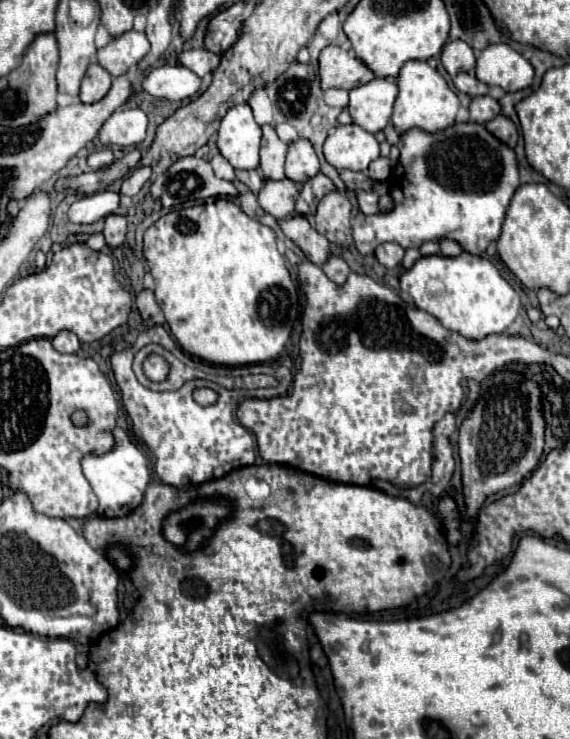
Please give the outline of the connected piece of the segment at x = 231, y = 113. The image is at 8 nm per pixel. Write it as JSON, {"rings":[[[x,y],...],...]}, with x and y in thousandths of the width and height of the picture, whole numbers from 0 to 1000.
{"rings":[[[412,142],[388,161],[381,180],[384,207],[412,229],[451,229],[458,172],[447,166],[437,142]]]}

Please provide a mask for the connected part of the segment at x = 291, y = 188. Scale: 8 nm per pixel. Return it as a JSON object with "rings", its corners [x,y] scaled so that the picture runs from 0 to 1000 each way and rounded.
{"rings":[[[511,242],[465,245],[454,261],[454,275],[465,283],[465,288],[479,291],[482,296],[504,296],[518,291],[521,267],[525,258]]]}

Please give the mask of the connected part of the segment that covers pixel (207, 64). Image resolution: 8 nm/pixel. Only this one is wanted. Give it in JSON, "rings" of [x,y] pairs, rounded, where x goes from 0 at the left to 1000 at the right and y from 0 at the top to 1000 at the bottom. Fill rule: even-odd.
{"rings":[[[335,66],[335,69],[318,69],[311,74],[311,85],[342,96],[342,101],[356,104],[360,99],[370,99],[384,88],[384,74],[367,72],[360,66]]]}

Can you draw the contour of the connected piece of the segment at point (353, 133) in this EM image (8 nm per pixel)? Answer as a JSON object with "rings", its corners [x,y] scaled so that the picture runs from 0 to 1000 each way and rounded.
{"rings":[[[623,166],[591,169],[574,185],[567,207],[574,221],[588,229],[644,231],[647,221],[665,212],[665,194],[651,180]]]}

